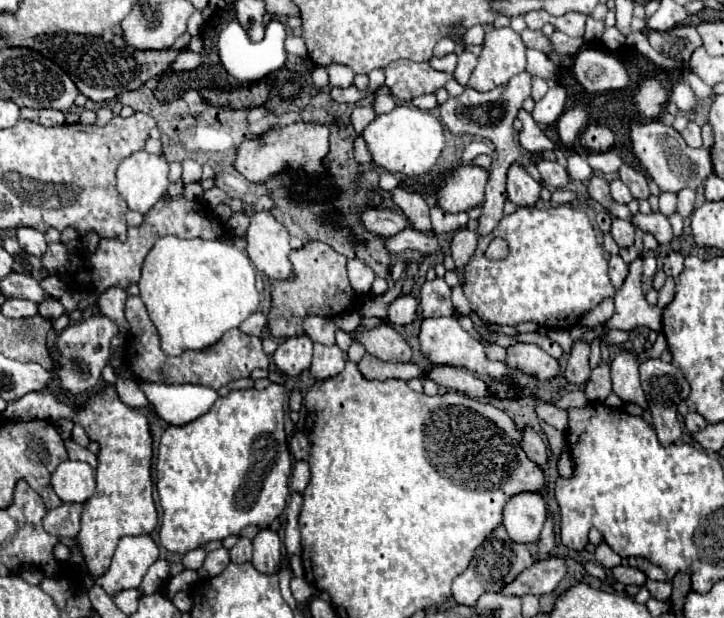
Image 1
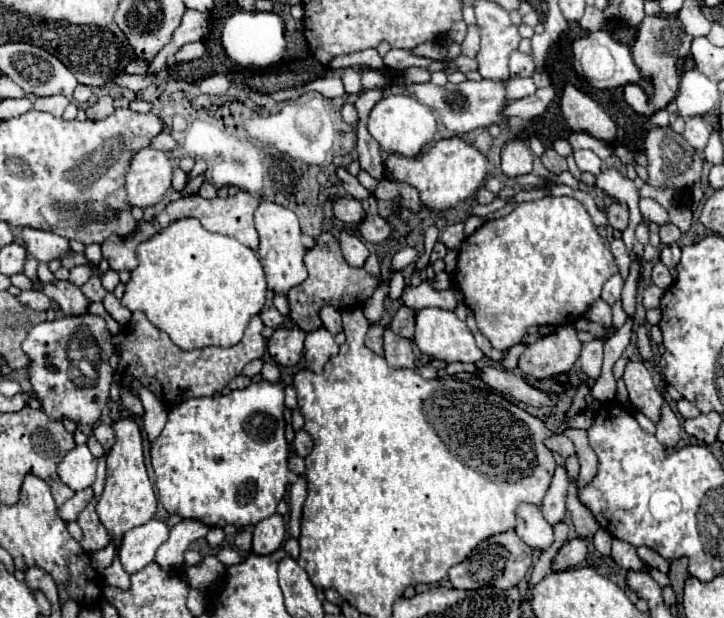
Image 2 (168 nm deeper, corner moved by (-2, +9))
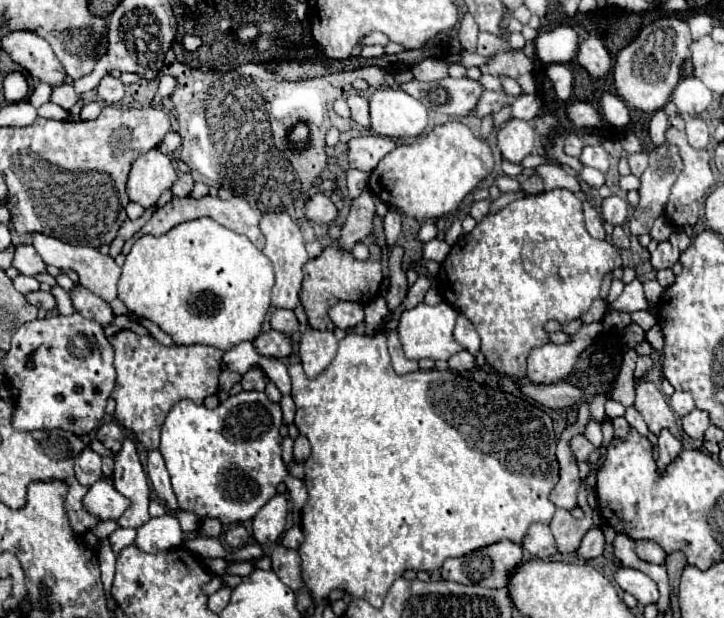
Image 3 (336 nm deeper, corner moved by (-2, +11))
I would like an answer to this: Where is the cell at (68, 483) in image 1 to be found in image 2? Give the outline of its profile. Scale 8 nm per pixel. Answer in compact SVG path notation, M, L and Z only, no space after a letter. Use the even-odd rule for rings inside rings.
M76 446L58 464L60 480L74 492L90 488L96 480L96 458L88 446Z

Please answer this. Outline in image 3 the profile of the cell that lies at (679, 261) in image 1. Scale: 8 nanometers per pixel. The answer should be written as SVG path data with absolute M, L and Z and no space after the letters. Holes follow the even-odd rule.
M660 242L658 248L652 252L652 266L654 270L662 270L662 268L672 268L676 262L678 262L678 256L680 256L680 250L674 248L670 242Z

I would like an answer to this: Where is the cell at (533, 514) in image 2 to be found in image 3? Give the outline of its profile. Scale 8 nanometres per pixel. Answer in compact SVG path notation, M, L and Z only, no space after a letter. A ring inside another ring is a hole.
M542 522L532 524L524 536L522 548L542 560L548 560L552 554L556 554L556 542L548 524L542 524Z

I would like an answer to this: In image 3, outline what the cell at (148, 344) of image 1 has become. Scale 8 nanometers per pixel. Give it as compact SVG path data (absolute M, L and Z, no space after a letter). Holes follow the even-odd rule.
M120 330L110 338L114 348L114 368L116 368L116 388L112 398L116 400L116 418L128 430L132 430L138 440L148 448L158 448L160 426L170 412L170 408L190 398L202 404L208 394L218 392L218 376L222 372L224 352L212 346L164 346L152 334L138 336L132 330Z

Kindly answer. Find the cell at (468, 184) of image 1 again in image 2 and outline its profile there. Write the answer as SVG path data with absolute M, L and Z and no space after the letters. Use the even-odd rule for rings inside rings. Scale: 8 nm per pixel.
M460 136L438 140L426 152L408 158L400 154L390 154L384 162L384 178L392 182L404 182L418 190L422 206L428 210L448 210L456 204L464 202L466 198L474 196L476 190L482 186L488 174L488 160L486 156L474 148L472 144L464 142Z

